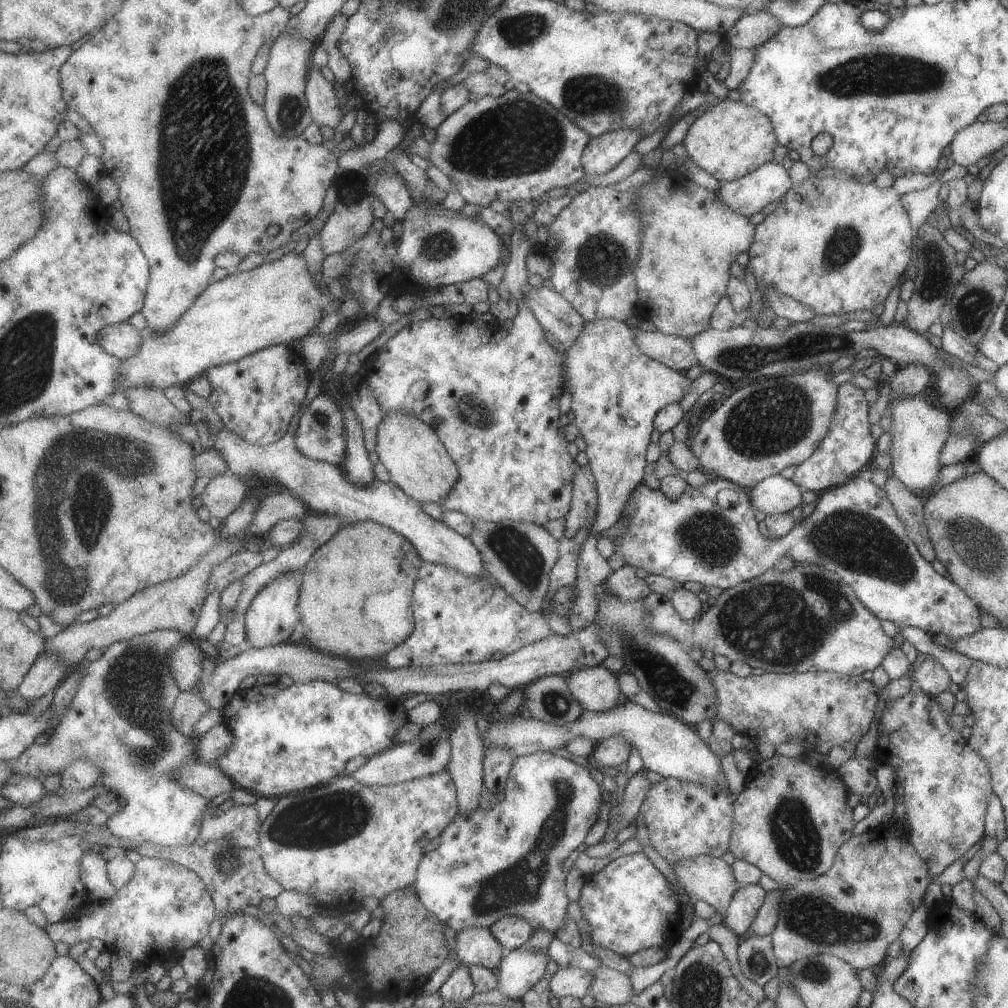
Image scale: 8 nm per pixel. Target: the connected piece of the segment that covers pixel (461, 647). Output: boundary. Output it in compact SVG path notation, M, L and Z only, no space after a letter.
M426 562L423 566L418 584L416 584L415 617L417 627L415 633L404 644L397 646L386 656L387 664L392 668L410 668L426 666L455 665L458 663L483 663L492 660L493 654L504 652L507 655L522 650L528 644L542 642L556 634L546 618L545 611L530 612L522 606L504 585L492 574L477 576L464 574L462 570L446 564Z

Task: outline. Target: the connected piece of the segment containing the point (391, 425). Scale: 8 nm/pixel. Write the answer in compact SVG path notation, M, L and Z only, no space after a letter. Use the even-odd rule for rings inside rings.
M398 412L398 414L390 414L383 418L378 428L376 452L380 456L380 462L386 464L392 472L395 483L406 490L412 498L416 498L422 503L444 502L444 498L450 496L452 490L456 489L456 484L460 483L460 466L438 431L422 418L412 416L408 412Z

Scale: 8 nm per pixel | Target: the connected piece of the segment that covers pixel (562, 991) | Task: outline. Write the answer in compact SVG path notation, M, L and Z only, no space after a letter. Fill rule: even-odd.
M581 968L560 969L551 978L552 994L560 1001L569 996L584 998L590 993L592 974Z

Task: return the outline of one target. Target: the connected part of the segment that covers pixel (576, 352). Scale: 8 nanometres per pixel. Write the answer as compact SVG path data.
M614 319L595 320L584 325L584 334L574 344L574 348L568 351L567 366L569 372L568 390L571 391L572 410L575 413L575 422L581 431L587 444L584 453L588 461L589 469L596 478L598 488L598 506L596 506L596 522L591 526L588 538L584 541L584 548L580 550L578 558L578 598L576 606L570 614L574 630L584 630L596 621L598 616L598 598L596 598L596 586L600 586L607 577L612 574L612 568L608 559L601 556L597 549L596 536L604 530L608 530L618 522L632 498L632 492L643 482L644 468L647 466L646 448L650 444L650 436L654 431L654 418L661 408L667 404L678 404L688 390L692 388L694 380L686 376L686 372L677 371L661 362L648 358L644 352L636 346L634 330L627 322Z

